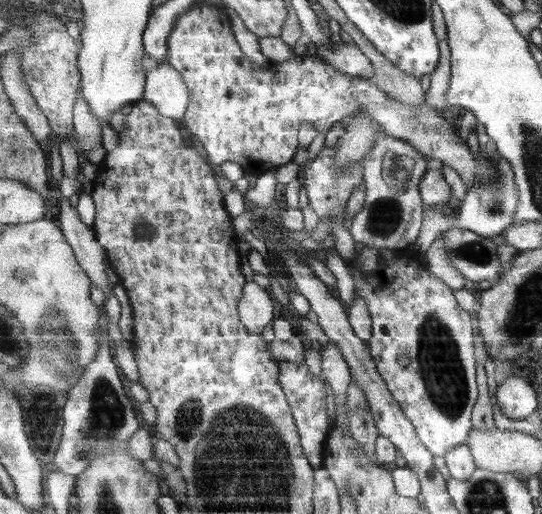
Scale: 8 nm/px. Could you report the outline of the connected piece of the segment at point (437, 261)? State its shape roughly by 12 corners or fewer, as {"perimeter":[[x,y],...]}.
{"perimeter":[[442,236],[426,250],[426,262],[450,289],[466,280],[447,259]]}

